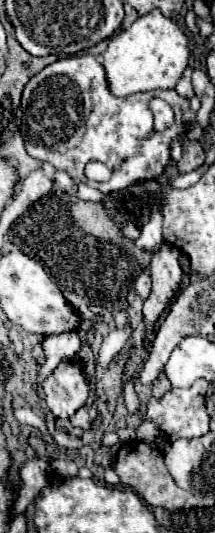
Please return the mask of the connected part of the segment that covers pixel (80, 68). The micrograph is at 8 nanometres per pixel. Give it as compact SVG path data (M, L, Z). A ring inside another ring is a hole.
M82 53L58 59L28 81L22 93L24 117L20 131L26 143L26 151L34 159L46 161L58 171L66 171L76 183L86 183L108 193L134 183L158 179L162 175L170 161L174 139L190 131L190 125L182 119L188 107L190 99L178 95L174 89L156 89L128 97L114 97L108 89L104 65L96 59L96 55ZM152 97L170 101L170 107L176 115L176 121L170 129L154 129L154 117L148 109ZM88 161L102 161L112 171L116 171L116 175L112 175L108 183L88 181L84 175L84 165Z

